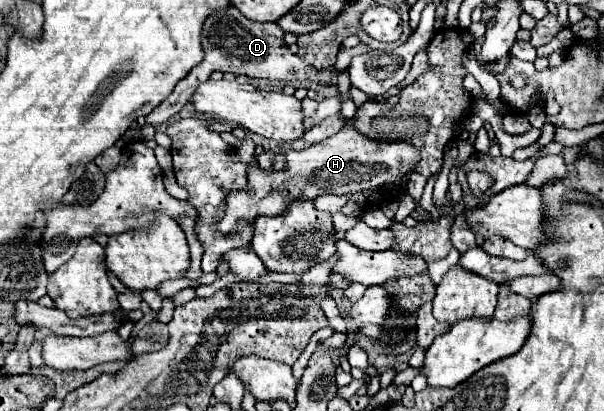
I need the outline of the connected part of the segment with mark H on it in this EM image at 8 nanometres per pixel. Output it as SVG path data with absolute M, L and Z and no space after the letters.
M351 121L337 135L321 141L319 145L313 145L313 147L309 147L305 151L289 151L285 155L289 169L285 169L285 171L265 171L265 169L261 169L255 155L256 145L249 137L245 138L240 140L241 145L236 151L242 162L253 163L253 165L249 167L247 172L247 191L233 191L227 197L225 217L217 223L217 229L223 235L235 231L239 219L247 219L249 223L253 223L259 215L269 215L269 217L281 215L289 207L291 199L315 199L319 195L331 195L331 193L333 195L359 193L359 191L373 189L373 187L389 187L389 189L393 189L393 187L397 187L401 183L401 179L403 179L405 173L409 173L409 171L413 171L417 167L417 161L419 161L419 151L415 151L415 147L411 147L411 143L367 139L365 135L359 135L359 131L353 129L353 123Z

